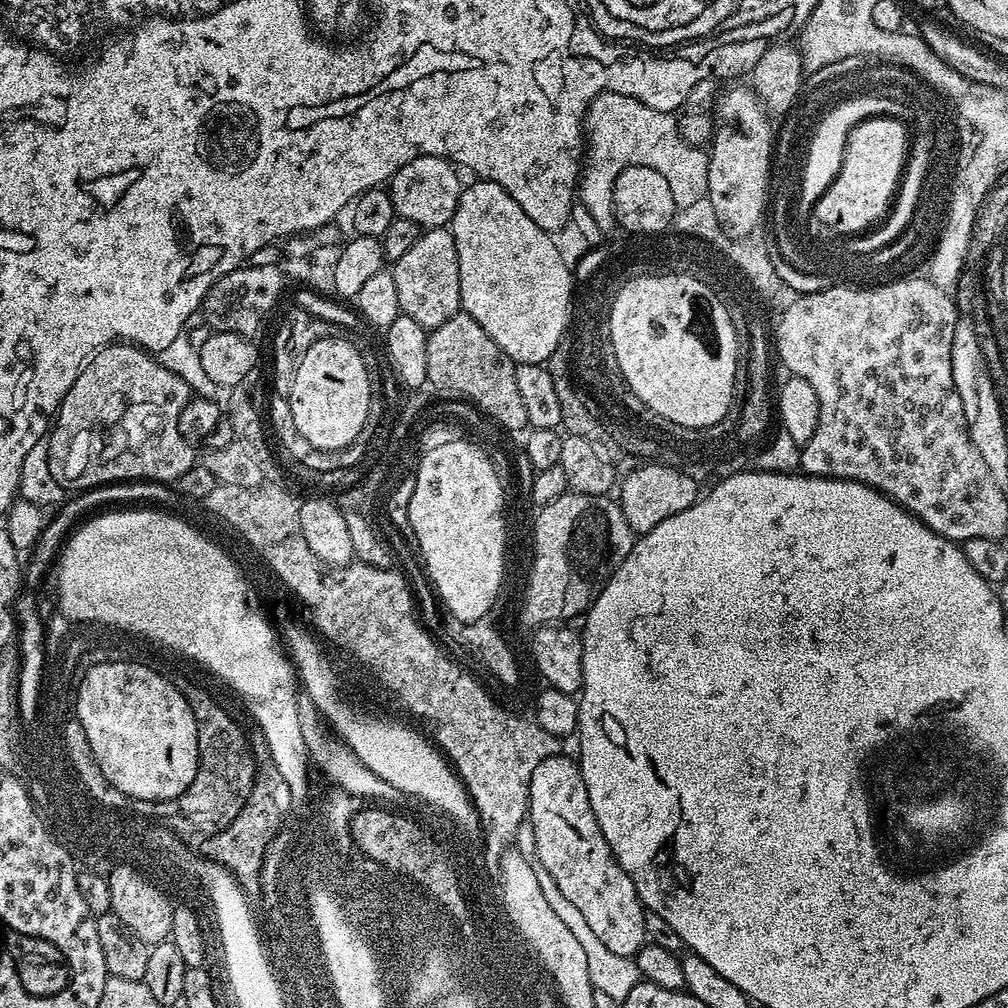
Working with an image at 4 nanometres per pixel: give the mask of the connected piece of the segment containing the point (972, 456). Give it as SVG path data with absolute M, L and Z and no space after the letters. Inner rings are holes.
M923 275L912 276L909 280L896 280L893 284L877 283L875 287L854 288L842 286L835 288L829 286L821 292L806 292L803 295L808 300L808 344L810 344L810 360L787 360L783 367L789 373L798 378L810 382L818 396L818 422L813 437L800 449L799 471L806 476L825 476L835 480L857 480L859 484L870 486L875 492L891 498L894 503L912 513L916 519L921 520L930 530L934 530L940 536L948 540L963 542L974 538L986 538L986 510L1002 510L1002 506L990 506L990 498L1000 494L996 488L992 488L992 479L987 480L990 470L986 468L982 456L975 449L969 432L969 420L960 397L960 389L956 384L956 369L952 362L952 347L958 335L956 320L956 301L949 293L943 292L934 286ZM954 460L964 461L964 470L976 481L974 486L979 495L973 495L973 488L966 486L966 474L962 470L950 470L950 462Z

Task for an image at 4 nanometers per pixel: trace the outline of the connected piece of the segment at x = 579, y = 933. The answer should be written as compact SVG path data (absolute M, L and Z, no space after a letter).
M530 820L525 821L523 827L520 828L515 843L517 849L523 851L527 864L531 866L532 872L536 875L542 894L546 902L550 905L550 912L562 919L566 928L573 931L574 938L577 938L578 942L581 943L582 950L585 951L587 970L589 971L593 989L605 991L610 998L614 998L615 1000L624 1000L625 996L630 994L630 990L632 990L641 979L635 959L629 956L613 954L610 950L607 950L606 946L603 946L602 942L595 937L594 930L590 929L590 926L587 925L586 918L563 897L562 890L559 890L558 886L555 885L554 878L551 878L550 874L547 873L545 867L542 866L540 860L537 858L537 843L534 837L533 824Z

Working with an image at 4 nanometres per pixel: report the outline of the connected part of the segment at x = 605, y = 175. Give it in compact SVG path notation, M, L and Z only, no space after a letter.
M601 92L593 98L586 117L586 144L586 163L578 181L578 200L584 203L589 218L604 232L614 228L612 187L618 174L630 166L650 166L650 170L658 170L658 174L662 174L662 178L670 182L673 192L678 194L682 194L680 190L702 190L702 186L708 183L708 152L697 145L687 144L680 133L677 117L671 112L654 110L626 94Z

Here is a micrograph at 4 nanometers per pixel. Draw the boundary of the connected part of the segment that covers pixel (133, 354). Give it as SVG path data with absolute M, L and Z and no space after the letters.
M113 342L107 348L101 348L96 353L96 357L84 367L82 374L78 374L74 386L70 386L66 398L62 398L60 409L56 411L54 423L50 428L50 435L47 437L50 471L66 490L91 490L117 482L159 482L171 485L173 482L180 481L182 474L186 474L186 470L190 470L198 462L197 449L188 444L186 438L182 438L182 434L178 430L178 418L184 407L188 405L188 401L193 399L193 396L194 393L188 387L187 382L160 364L159 359L153 353L131 342Z

